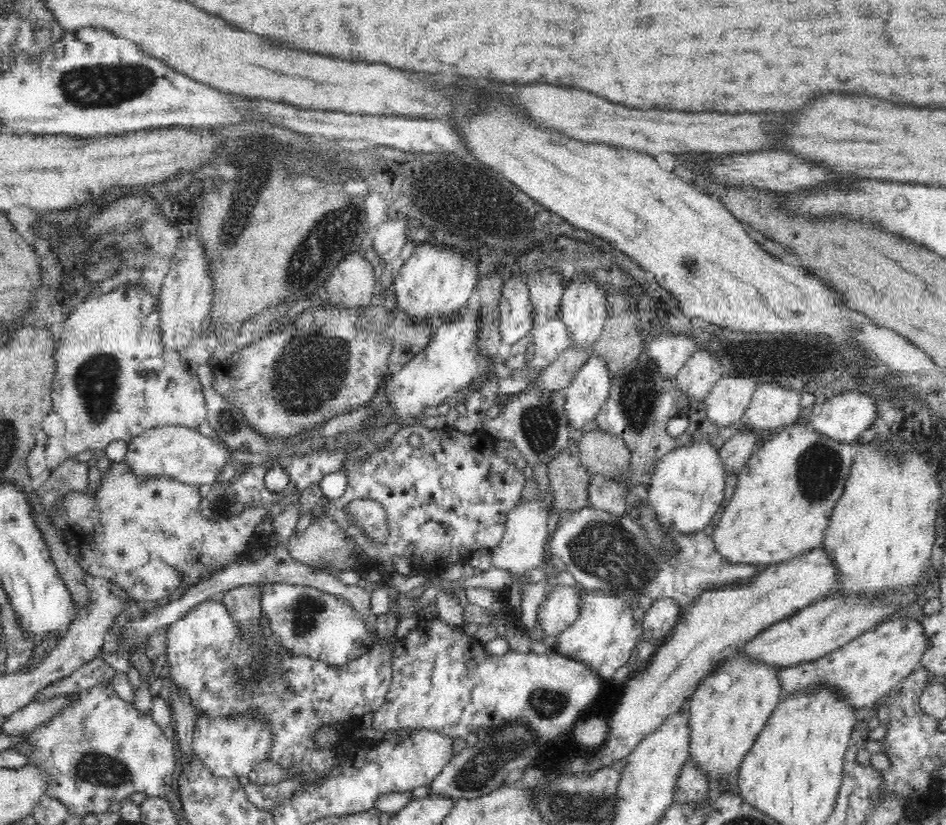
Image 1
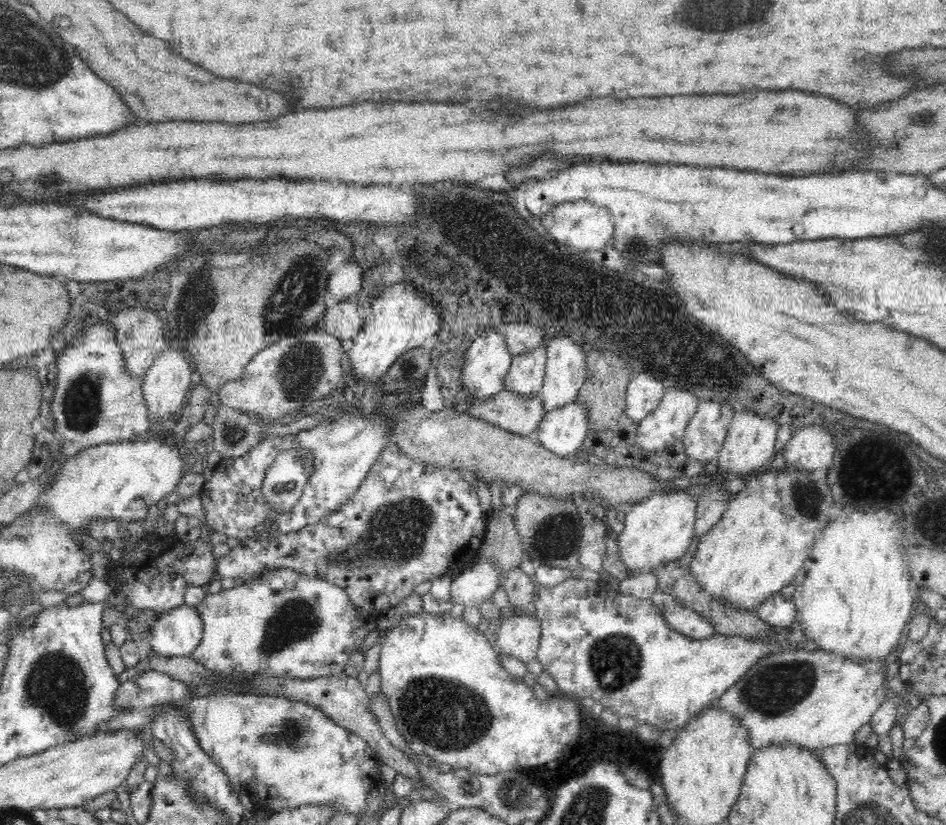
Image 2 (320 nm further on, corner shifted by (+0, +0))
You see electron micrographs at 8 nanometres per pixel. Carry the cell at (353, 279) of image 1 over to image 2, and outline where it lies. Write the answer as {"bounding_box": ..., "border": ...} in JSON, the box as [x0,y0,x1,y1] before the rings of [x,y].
{"bounding_box":[323,298,364,340],"border":[[[354,298],[331,302],[323,318],[326,332],[342,340],[356,339],[362,332],[364,321],[358,309],[360,304],[354,302]]]}

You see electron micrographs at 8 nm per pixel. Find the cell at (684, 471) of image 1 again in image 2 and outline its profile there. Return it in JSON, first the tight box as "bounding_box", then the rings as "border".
{"bounding_box":[616,482,698,574],"border":[[[680,482],[674,490],[664,490],[662,493],[650,494],[640,502],[625,509],[624,528],[616,537],[618,556],[626,564],[630,574],[651,572],[652,567],[664,565],[684,556],[690,548],[690,542],[696,533],[696,512],[698,512],[698,496],[685,488],[686,483]]]}

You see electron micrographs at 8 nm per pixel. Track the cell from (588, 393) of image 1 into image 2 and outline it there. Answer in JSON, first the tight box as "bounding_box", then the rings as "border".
{"bounding_box":[535,398,590,458],"border":[[[578,398],[565,405],[547,412],[535,435],[540,444],[558,457],[573,458],[583,450],[590,427],[590,410]]]}

